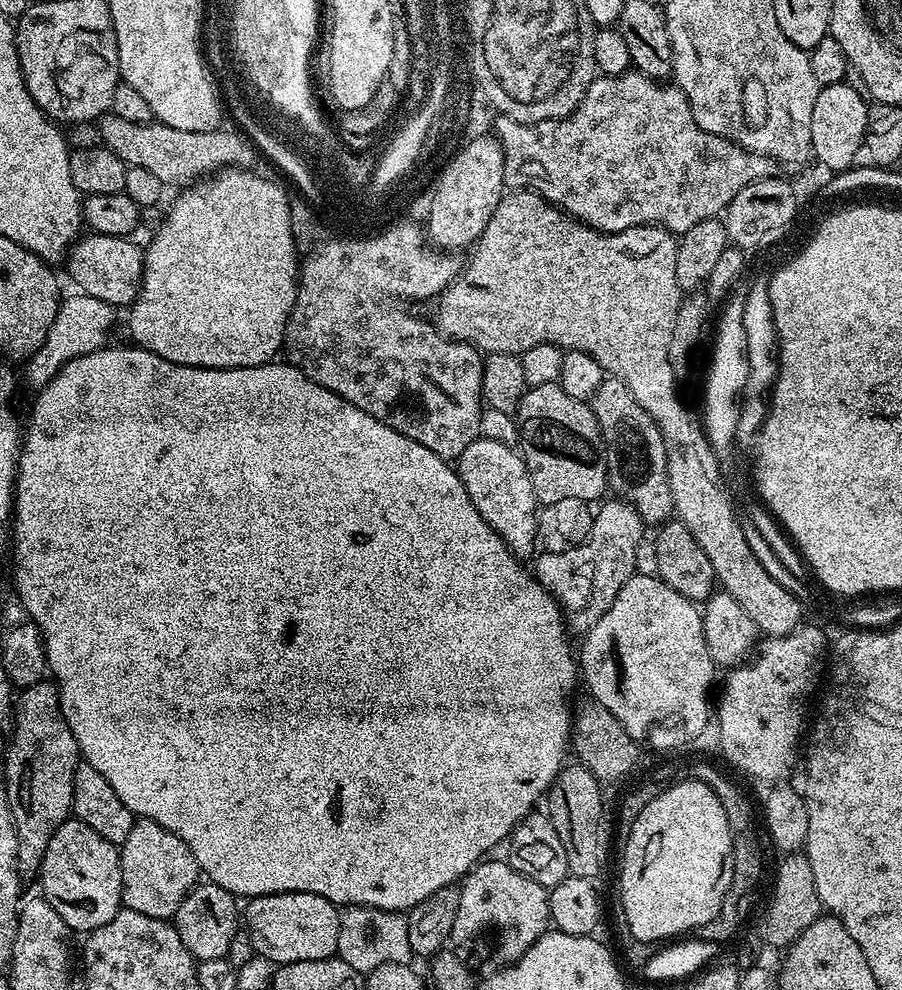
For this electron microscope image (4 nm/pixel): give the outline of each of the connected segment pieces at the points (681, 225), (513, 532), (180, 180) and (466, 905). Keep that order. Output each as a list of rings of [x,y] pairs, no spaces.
[[[635,70],[623,72],[621,76],[597,75],[591,86],[586,90],[580,105],[564,117],[564,130],[562,132],[564,132],[564,162],[562,162],[560,168],[540,170],[538,166],[534,166],[534,170],[532,170],[532,166],[530,166],[530,170],[518,170],[518,172],[504,170],[504,183],[516,190],[531,189],[531,191],[537,192],[543,200],[549,200],[551,204],[568,213],[573,220],[581,220],[589,228],[594,228],[598,232],[621,232],[627,228],[642,226],[643,224],[658,224],[665,228],[667,232],[683,234],[686,230],[690,230],[690,226],[694,226],[698,222],[717,219],[727,209],[728,203],[734,198],[734,194],[738,194],[738,190],[750,186],[750,182],[775,177],[776,171],[778,171],[776,161],[770,157],[757,152],[747,152],[746,149],[738,146],[732,140],[702,130],[702,126],[698,126],[698,122],[694,122],[694,114],[690,110],[690,102],[686,98],[686,94],[676,87],[675,83],[652,80],[649,76],[644,76],[641,72]]]
[[[477,438],[474,442],[470,442],[470,446],[466,446],[466,450],[462,450],[454,467],[460,474],[460,481],[464,483],[470,502],[474,502],[474,510],[478,510],[482,518],[486,518],[488,525],[499,534],[502,542],[506,542],[513,556],[531,557],[538,548],[536,538],[538,505],[534,494],[534,482],[530,482],[530,474],[523,455],[513,445]]]
[[[110,110],[100,117],[98,123],[104,139],[103,147],[118,154],[127,167],[142,166],[142,170],[150,170],[150,174],[156,175],[165,186],[188,186],[207,178],[220,171],[220,162],[224,160],[224,156],[216,156],[216,131],[174,130],[174,126],[159,122],[126,122],[126,118],[118,118]]]
[[[488,858],[477,864],[459,885],[458,914],[454,914],[454,926],[450,937],[450,944],[456,957],[476,970],[480,970],[483,964],[488,970],[508,967],[518,958],[522,958],[522,954],[530,950],[530,946],[534,946],[537,938],[550,928],[549,889],[534,882],[530,877],[515,872],[503,859],[492,859]]]

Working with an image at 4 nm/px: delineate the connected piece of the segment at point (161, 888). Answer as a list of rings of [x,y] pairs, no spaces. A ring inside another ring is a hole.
[[[137,819],[132,825],[126,842],[119,845],[120,865],[122,866],[122,894],[120,895],[123,907],[138,910],[138,914],[146,914],[150,918],[168,920],[175,917],[178,906],[188,897],[188,893],[196,887],[202,873],[194,854],[190,854],[190,846],[178,838],[170,830],[158,826],[153,820]]]

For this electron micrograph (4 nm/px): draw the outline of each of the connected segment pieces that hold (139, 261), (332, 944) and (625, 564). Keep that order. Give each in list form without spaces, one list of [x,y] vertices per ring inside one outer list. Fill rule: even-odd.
[[[84,234],[68,249],[66,265],[68,276],[81,293],[102,299],[115,306],[131,305],[140,292],[140,279],[144,273],[144,248],[126,236],[98,236]]]
[[[279,892],[269,896],[254,896],[247,901],[248,909],[243,909],[242,920],[246,923],[252,945],[257,957],[265,956],[273,960],[273,965],[289,964],[290,962],[306,962],[307,960],[331,960],[337,955],[338,926],[340,913],[337,905],[322,898],[318,894],[309,892]]]
[[[619,498],[611,499],[605,499],[599,505],[601,508],[595,513],[592,533],[583,544],[576,544],[565,552],[541,551],[535,557],[536,580],[556,599],[567,627],[573,633],[586,634],[591,630],[594,622],[610,610],[614,598],[618,598],[618,590],[626,586],[638,568],[637,556],[642,549],[640,539],[646,531],[645,522],[632,504]]]

